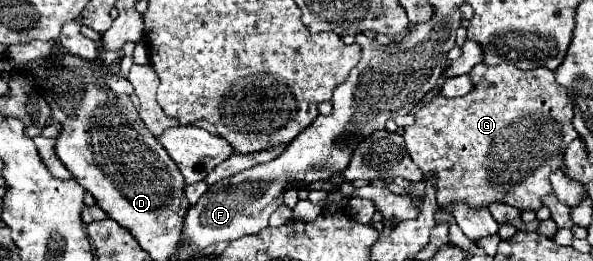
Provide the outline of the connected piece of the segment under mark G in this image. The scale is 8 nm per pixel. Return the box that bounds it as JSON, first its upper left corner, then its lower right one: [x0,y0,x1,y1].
[403,65,577,211]

